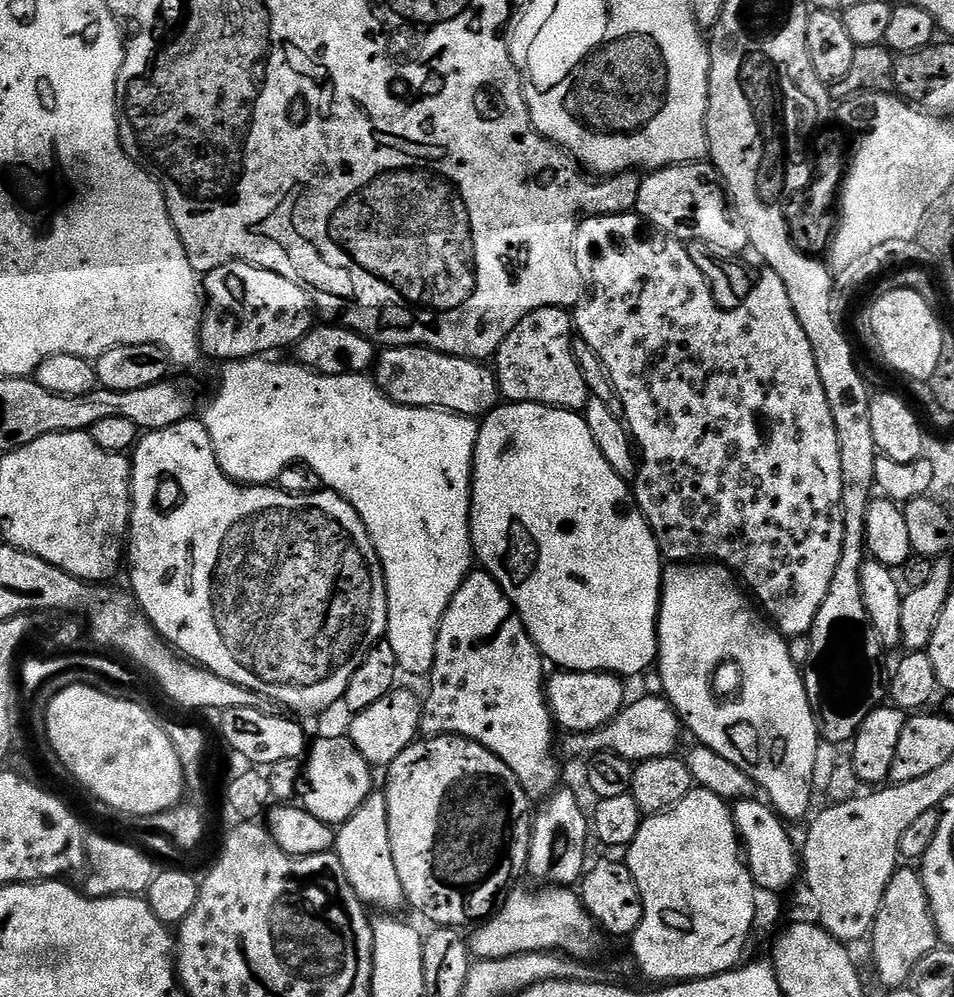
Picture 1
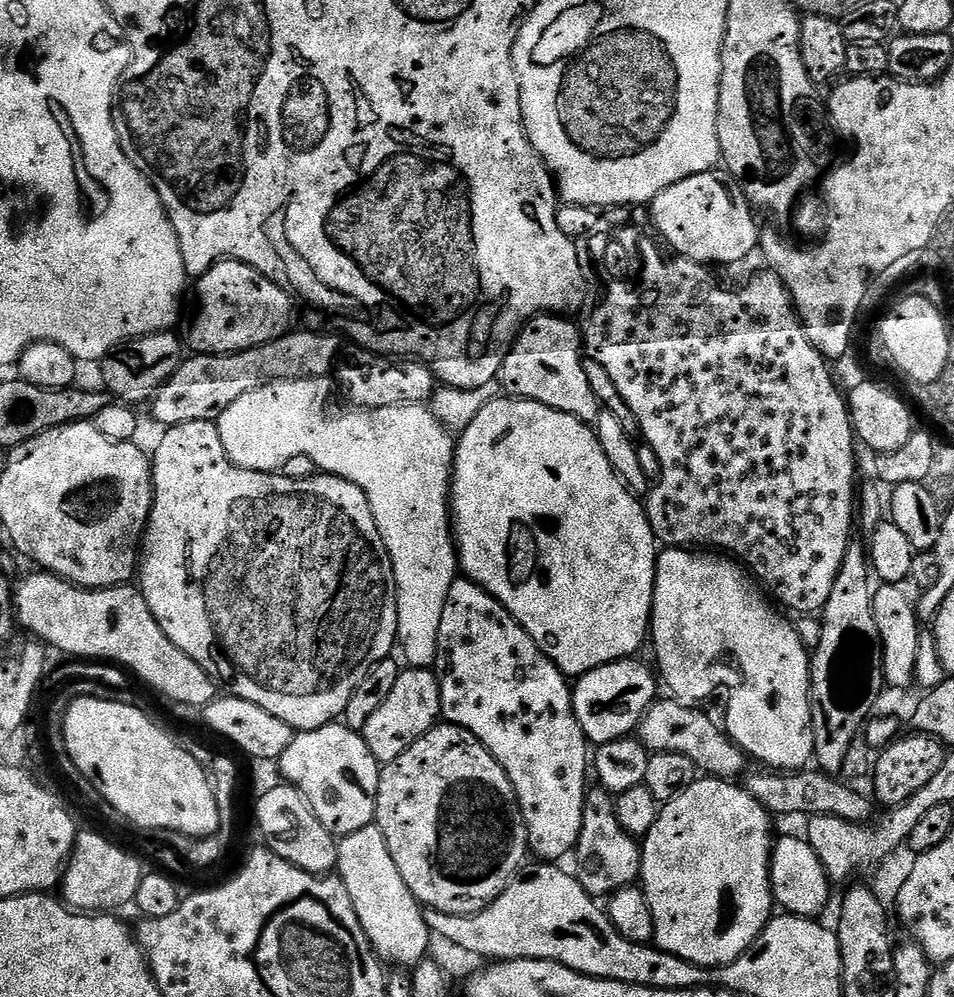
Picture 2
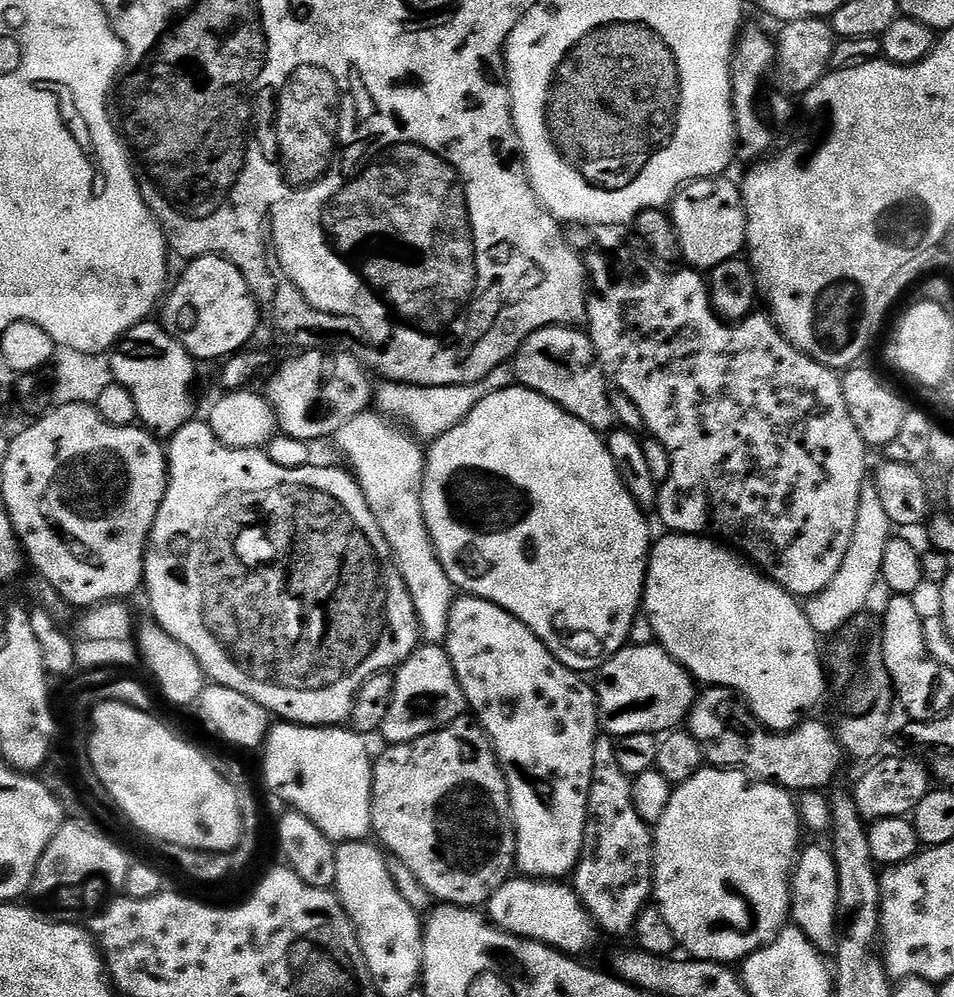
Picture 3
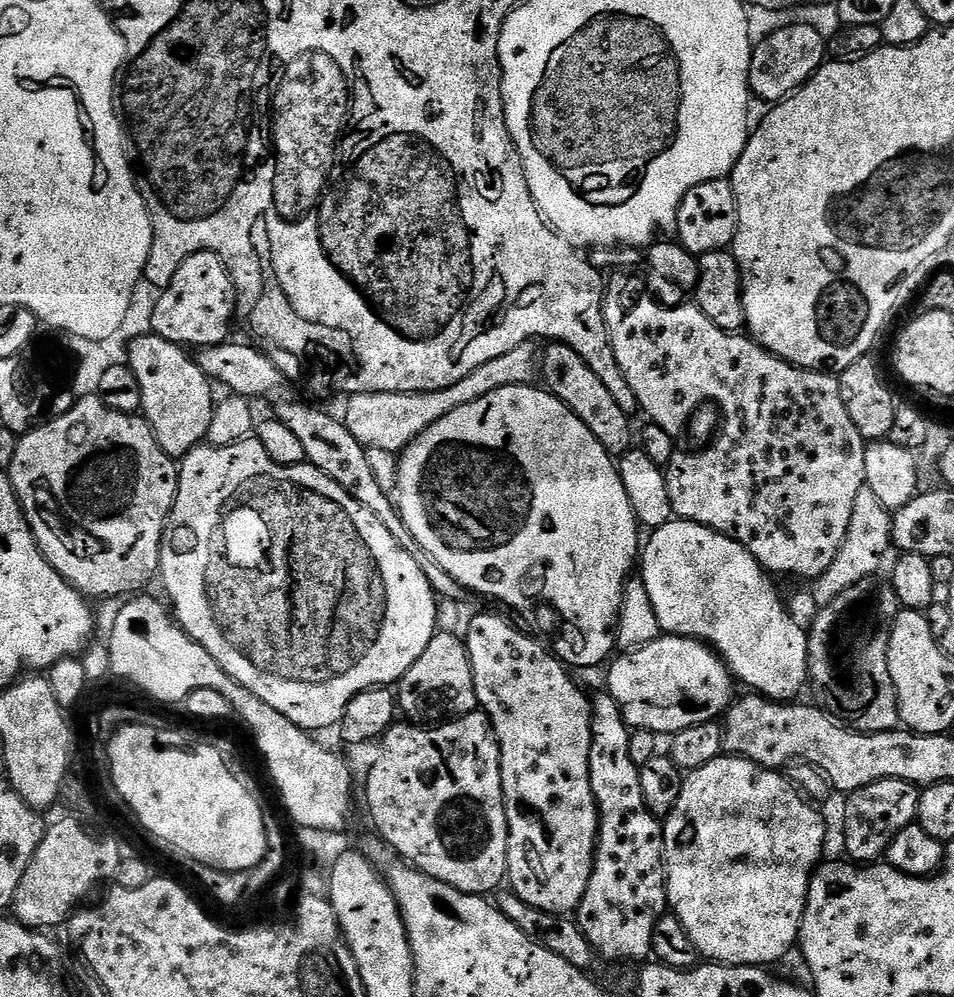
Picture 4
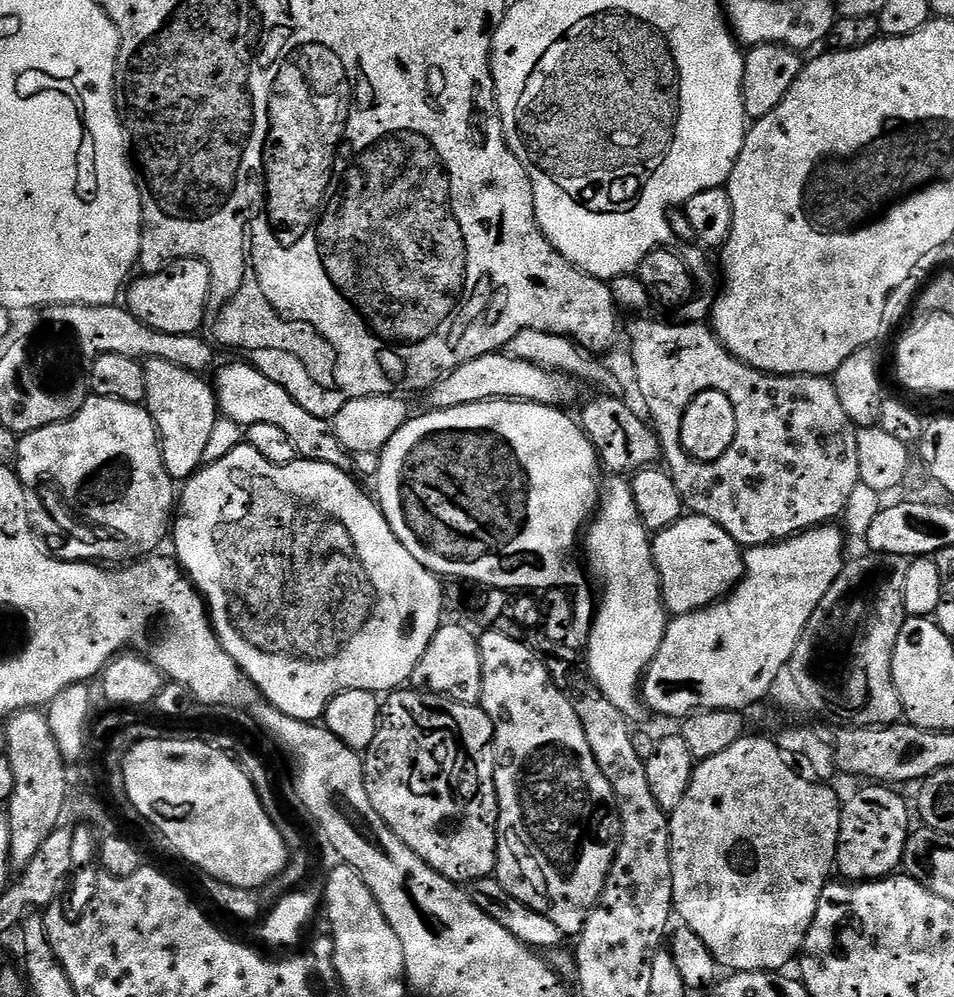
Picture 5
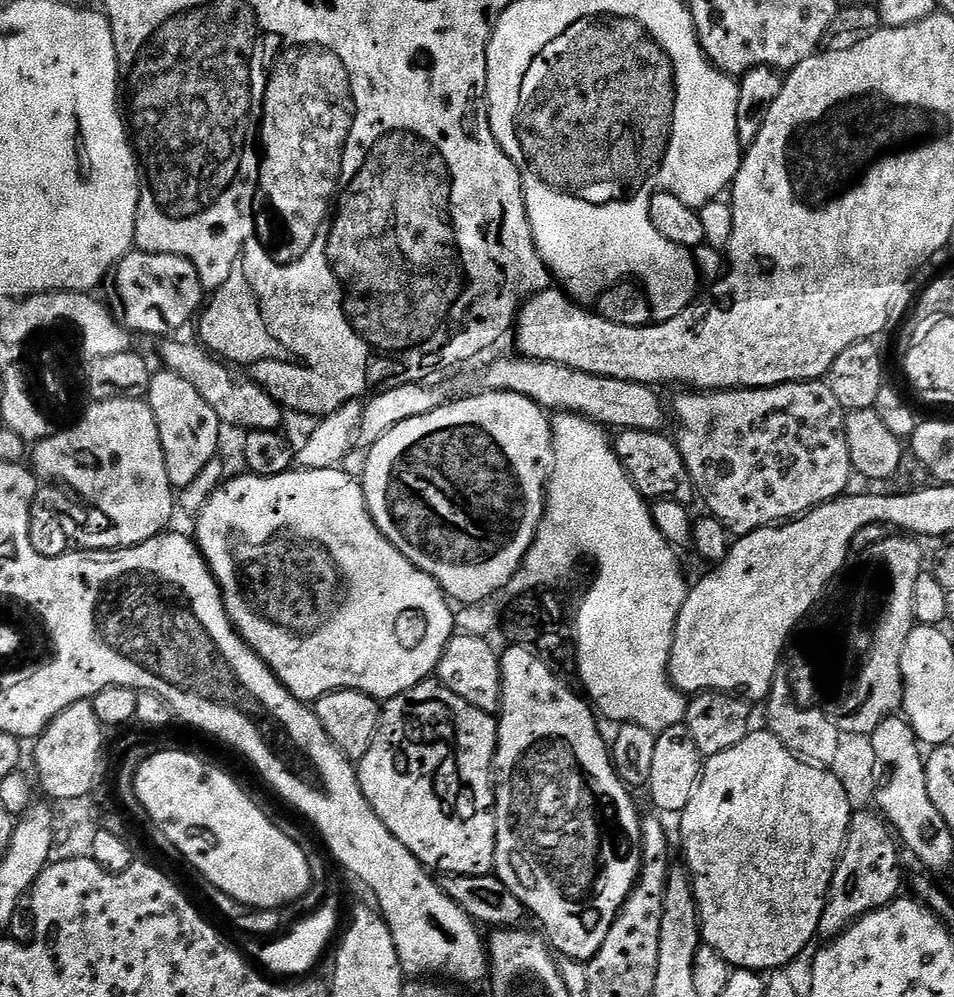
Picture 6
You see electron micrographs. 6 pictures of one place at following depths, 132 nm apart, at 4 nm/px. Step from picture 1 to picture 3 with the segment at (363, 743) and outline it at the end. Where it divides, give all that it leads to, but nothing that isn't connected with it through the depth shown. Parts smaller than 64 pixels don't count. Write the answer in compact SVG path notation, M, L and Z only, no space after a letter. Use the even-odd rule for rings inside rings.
M421 643L395 669L394 694L380 723L379 735L384 736L384 744L409 744L426 734L445 728L466 712L464 691L454 674L454 662L450 662L448 649L438 645Z

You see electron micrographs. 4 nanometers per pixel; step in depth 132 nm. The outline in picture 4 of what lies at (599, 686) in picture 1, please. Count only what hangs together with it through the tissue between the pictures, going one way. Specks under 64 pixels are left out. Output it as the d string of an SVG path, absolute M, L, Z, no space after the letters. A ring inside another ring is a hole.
M661 634L648 644L620 655L607 665L609 668L606 691L614 698L614 702L618 702L620 717L625 720L629 729L641 728L657 734L681 732L690 726L698 726L723 717L734 703L734 695L732 696L734 677L729 672L728 665L702 640Z

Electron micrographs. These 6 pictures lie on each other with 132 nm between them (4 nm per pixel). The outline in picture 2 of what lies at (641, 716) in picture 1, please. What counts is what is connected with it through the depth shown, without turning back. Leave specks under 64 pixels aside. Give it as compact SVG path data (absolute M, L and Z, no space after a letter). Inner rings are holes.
M663 698L657 699L647 710L644 712L644 717L640 719L638 725L638 739L645 748L648 749L649 753L653 752L677 752L682 754L686 758L690 758L690 762L696 764L697 769L701 773L707 774L712 778L732 778L735 772L740 772L744 768L746 763L746 757L739 746L735 744L728 737L727 732L724 731L723 727L719 723L716 724L707 716L704 712L699 712L699 707L693 706L688 702L681 702L675 698Z

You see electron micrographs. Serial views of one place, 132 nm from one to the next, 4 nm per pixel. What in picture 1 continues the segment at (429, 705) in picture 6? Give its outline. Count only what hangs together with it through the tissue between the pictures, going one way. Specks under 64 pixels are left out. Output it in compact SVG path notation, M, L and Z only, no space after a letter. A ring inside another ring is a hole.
M433 736L417 739L416 743L402 750L402 754L398 754L398 758L394 758L394 762L387 765L386 772L388 772L388 788L385 787L383 793L390 822L390 854L394 854L394 870L398 870L398 879L402 882L405 901L409 905L413 904L429 920L429 925L441 928L464 930L467 924L476 926L489 919L496 911L498 901L509 891L513 883L511 880L519 872L523 873L527 869L528 851L532 841L534 812L533 809L528 809L530 801L526 790L522 790L510 766L506 766L506 762L499 760L490 750L475 744L472 740L464 739L463 736Z

